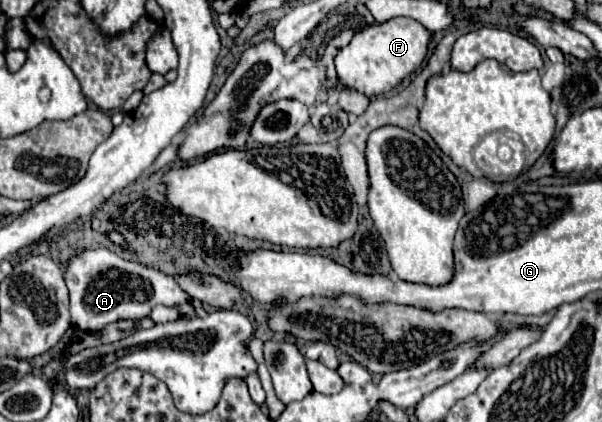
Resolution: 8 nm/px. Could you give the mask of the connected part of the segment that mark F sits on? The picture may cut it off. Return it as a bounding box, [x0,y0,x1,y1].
[335,18,431,98]

